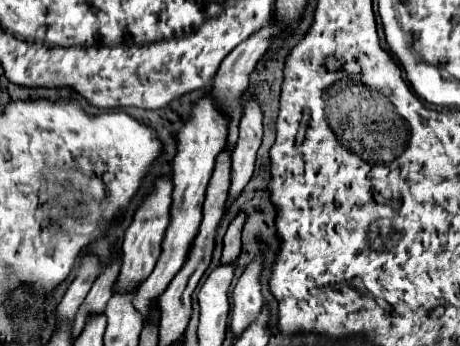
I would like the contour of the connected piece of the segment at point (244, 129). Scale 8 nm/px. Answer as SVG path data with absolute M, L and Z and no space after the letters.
M255 99L247 101L245 107L243 107L243 115L241 115L241 121L239 121L239 139L237 139L237 145L233 149L233 173L231 173L231 191L229 191L229 203L227 207L231 205L231 201L241 193L241 189L249 183L251 175L253 175L253 169L255 169L255 153L261 145L261 135L263 135L263 113L261 113L261 107Z

